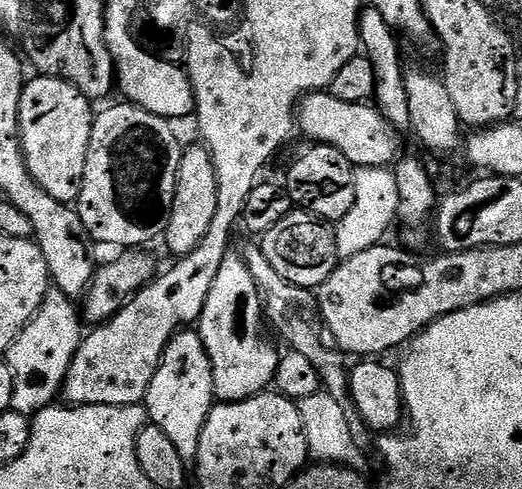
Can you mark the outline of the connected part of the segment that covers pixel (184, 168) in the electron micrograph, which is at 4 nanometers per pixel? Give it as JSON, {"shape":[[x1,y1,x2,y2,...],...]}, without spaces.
{"shape":[[197,143,183,150,178,167,178,183,174,191,174,203,170,211,170,223,166,227,162,241,168,244,173,258,179,259,192,253,202,239,206,239,206,231,210,231,210,223,214,223,214,211,218,211,218,179,212,156,203,144]]}

